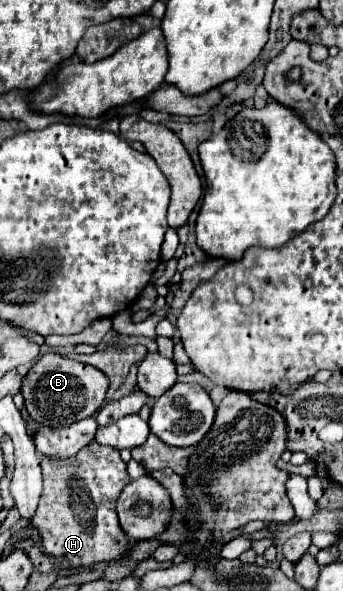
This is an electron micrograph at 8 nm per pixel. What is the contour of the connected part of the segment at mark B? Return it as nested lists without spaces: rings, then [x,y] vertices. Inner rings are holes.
[[[44,354],[26,374],[22,384],[24,406],[32,420],[46,428],[70,426],[82,418],[90,418],[98,412],[108,392],[108,378],[94,366],[64,358],[60,354]]]

